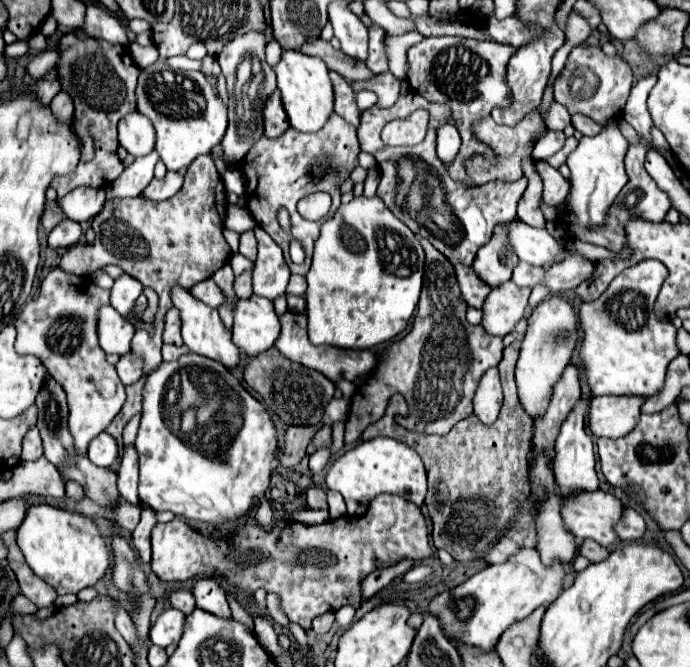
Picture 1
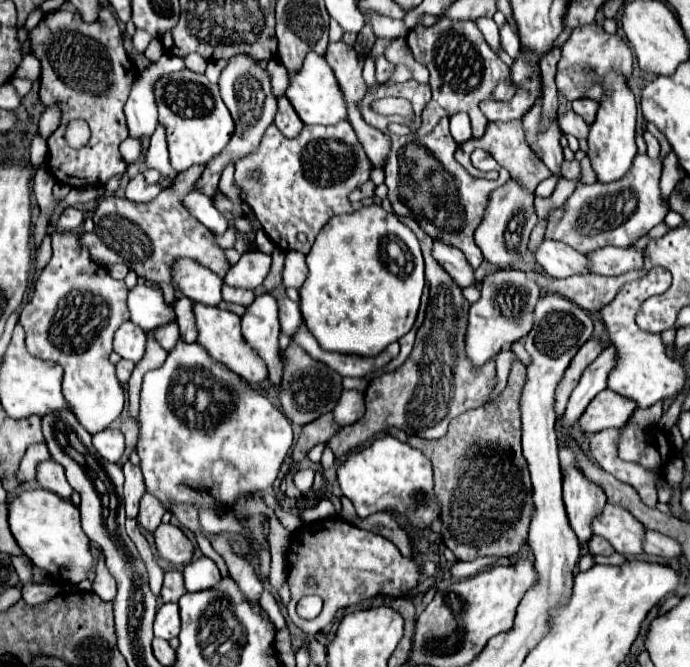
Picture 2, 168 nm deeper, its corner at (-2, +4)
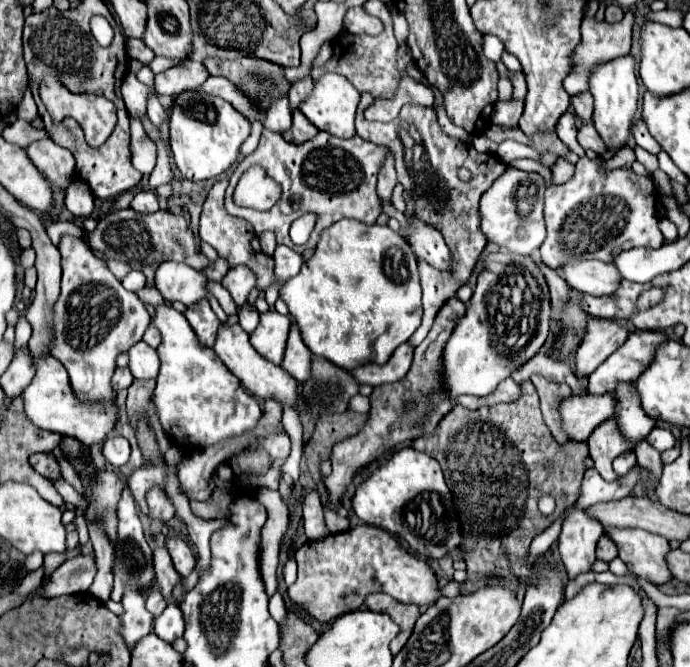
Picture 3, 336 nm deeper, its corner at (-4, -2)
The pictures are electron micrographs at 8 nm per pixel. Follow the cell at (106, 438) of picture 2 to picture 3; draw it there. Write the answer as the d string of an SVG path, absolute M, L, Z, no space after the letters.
M108 436L104 440L104 448L102 448L106 460L112 464L112 466L122 466L128 462L128 456L130 456L130 444L126 438L122 436Z

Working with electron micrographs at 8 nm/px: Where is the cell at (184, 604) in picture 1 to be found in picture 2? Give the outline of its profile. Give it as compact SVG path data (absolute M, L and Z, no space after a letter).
M180 570L166 572L166 576L164 576L164 586L162 586L162 594L160 594L162 600L164 600L164 602L178 602L178 600L182 598L182 594L186 594L182 572L180 572Z

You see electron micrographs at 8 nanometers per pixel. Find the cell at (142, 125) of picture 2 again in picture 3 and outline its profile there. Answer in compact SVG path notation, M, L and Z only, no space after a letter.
M128 74L122 82L122 98L126 102L128 114L142 118L146 114L146 100L148 100L150 88L142 82L138 82L138 78L134 74Z

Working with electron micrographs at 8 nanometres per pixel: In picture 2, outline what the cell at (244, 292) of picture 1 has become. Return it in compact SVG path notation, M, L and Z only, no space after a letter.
M224 286L222 288L222 298L226 302L232 304L242 304L242 306L250 306L256 298L254 290L246 290L246 288L234 288L234 286Z

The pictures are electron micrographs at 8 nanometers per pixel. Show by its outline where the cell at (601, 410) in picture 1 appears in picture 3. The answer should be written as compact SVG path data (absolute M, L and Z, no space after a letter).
M570 394L558 402L558 412L568 440L574 442L586 442L600 422L616 418L612 394L604 396Z

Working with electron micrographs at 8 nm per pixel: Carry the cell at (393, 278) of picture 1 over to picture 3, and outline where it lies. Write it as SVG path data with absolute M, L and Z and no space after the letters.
M340 220L326 228L314 256L304 262L294 278L282 284L278 298L286 302L308 350L344 370L354 370L364 364L386 364L392 352L416 332L422 320L420 276L410 244L388 226L366 226L356 220Z

